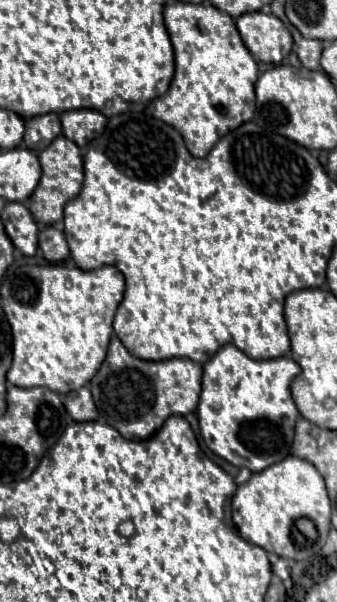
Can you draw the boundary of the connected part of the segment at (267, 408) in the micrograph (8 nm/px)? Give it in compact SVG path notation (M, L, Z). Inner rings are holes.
M232 344L222 346L204 364L198 422L200 422L200 434L206 446L220 458L228 460L230 464L238 468L244 466L252 472L264 470L266 466L272 466L274 462L280 462L282 458L290 456L294 424L298 418L298 408L290 394L290 384L298 374L300 374L300 366L290 356L280 356L272 360L252 360Z

